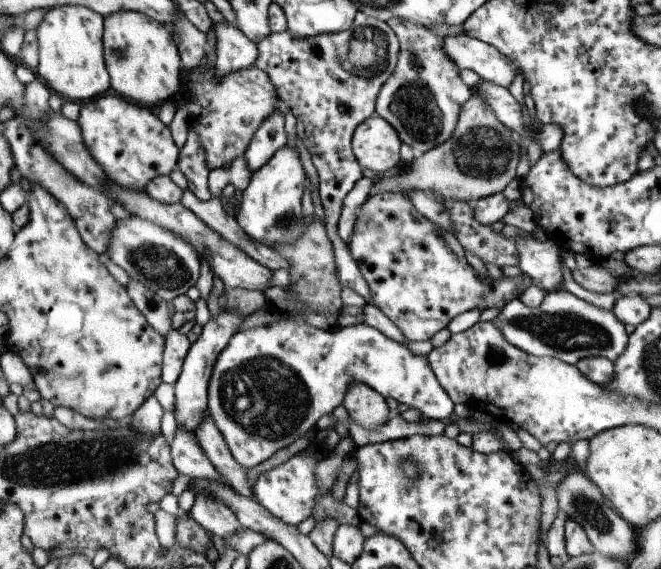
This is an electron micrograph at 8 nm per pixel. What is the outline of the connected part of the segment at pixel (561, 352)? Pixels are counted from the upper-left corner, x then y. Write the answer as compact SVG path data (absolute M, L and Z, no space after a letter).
M564 286L547 293L538 307L527 306L521 299L512 300L492 321L513 346L538 357L559 358L573 366L589 356L605 356L615 362L627 350L630 340L625 323L613 310L601 310L577 298Z

